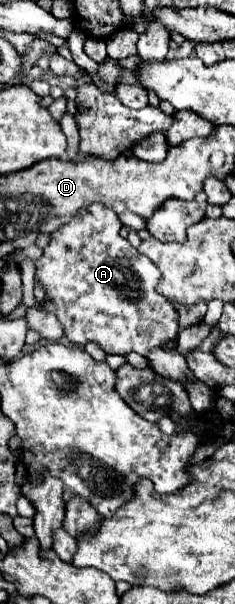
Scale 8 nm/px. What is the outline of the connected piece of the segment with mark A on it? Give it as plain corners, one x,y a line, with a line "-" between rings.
92,203
80,209
68,223
52,233
50,245
36,261
36,279
46,289
42,307
58,317
70,343
84,347
88,341
94,341
108,355
124,355
130,351
146,355
150,349
162,347
164,343
176,339
178,313
164,295
156,293
156,283
160,281
158,267
148,257
140,255
126,239
122,239
120,229
122,223
118,215
106,205

